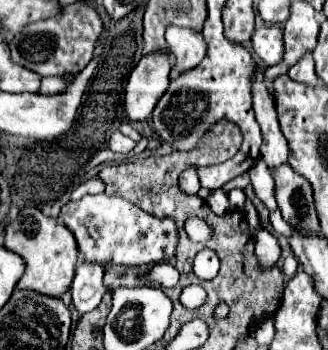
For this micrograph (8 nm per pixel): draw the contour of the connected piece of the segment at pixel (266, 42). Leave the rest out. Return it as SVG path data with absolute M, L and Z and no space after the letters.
M266 26L266 28L258 28L252 34L252 48L256 52L256 56L268 64L274 66L276 62L280 62L282 58L282 30L278 26Z

